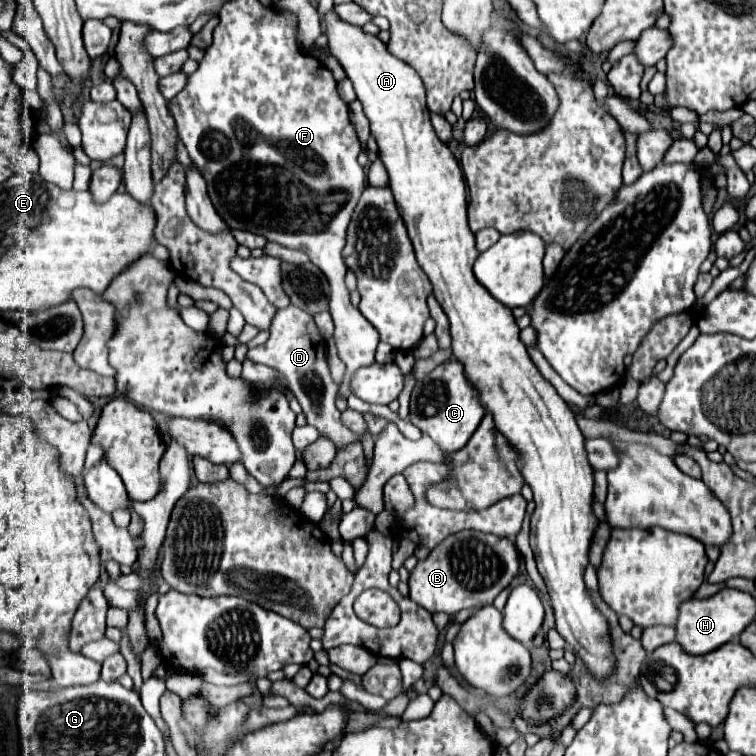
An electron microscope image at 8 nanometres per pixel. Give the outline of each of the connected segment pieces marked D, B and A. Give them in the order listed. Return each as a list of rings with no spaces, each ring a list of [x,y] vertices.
[[[291,304],[283,310],[277,310],[269,330],[271,330],[269,340],[257,348],[251,348],[247,352],[247,358],[251,358],[253,362],[259,362],[259,364],[273,366],[283,374],[289,380],[289,388],[291,388],[293,396],[299,400],[299,404],[307,416],[307,424],[315,426],[319,430],[319,434],[325,436],[327,440],[331,440],[339,450],[345,448],[347,444],[359,442],[361,438],[343,426],[341,414],[335,406],[335,396],[337,396],[339,388],[331,380],[329,366],[325,360],[325,342],[321,342],[323,338],[319,334],[319,328],[313,322],[313,316]]]
[[[461,530],[439,542],[425,560],[419,560],[409,574],[409,598],[429,610],[457,614],[469,606],[493,604],[495,596],[511,584],[519,572],[519,554],[509,538],[483,534],[477,530]]]
[[[329,10],[321,20],[325,22],[329,54],[339,60],[347,78],[353,82],[357,98],[363,104],[363,112],[371,122],[371,134],[377,138],[379,158],[387,168],[389,186],[399,206],[401,218],[405,220],[405,226],[409,230],[409,238],[415,246],[417,262],[431,280],[433,294],[451,322],[453,356],[465,366],[467,380],[477,390],[483,408],[493,414],[495,428],[507,438],[509,446],[517,452],[517,464],[523,474],[523,480],[533,490],[535,512],[531,516],[531,548],[537,558],[539,574],[543,576],[553,602],[557,630],[575,650],[575,654],[583,658],[589,672],[597,680],[603,680],[613,670],[613,648],[609,642],[609,628],[607,620],[599,614],[593,600],[589,598],[583,582],[583,570],[589,564],[587,552],[597,526],[597,518],[591,508],[593,472],[587,462],[585,438],[567,402],[541,376],[541,372],[529,358],[527,348],[519,338],[519,328],[515,324],[511,310],[503,306],[499,300],[495,300],[473,274],[473,264],[479,258],[479,250],[475,248],[475,234],[467,226],[467,194],[463,172],[447,144],[443,144],[437,138],[431,126],[429,110],[425,106],[425,86],[419,74],[415,74],[415,70],[407,66],[403,60],[395,58],[377,36],[363,32],[363,28],[359,26],[343,22],[335,14],[335,10]]]

